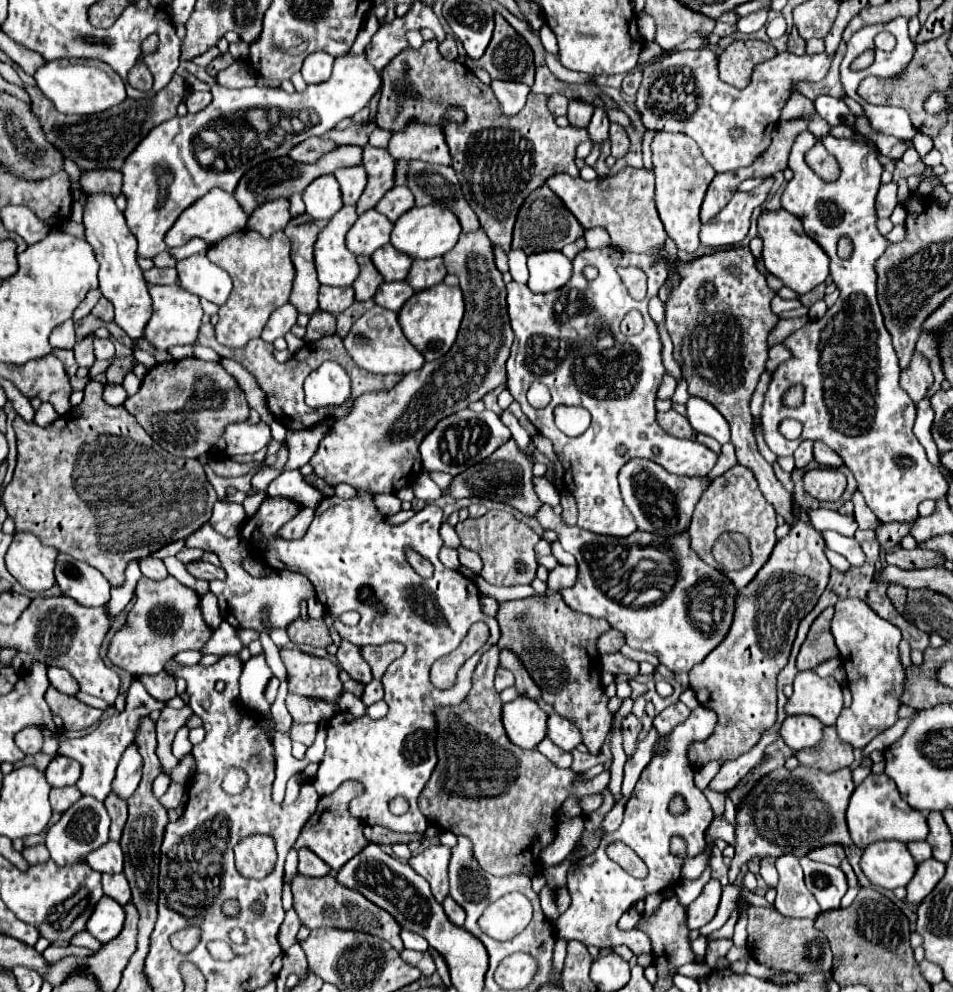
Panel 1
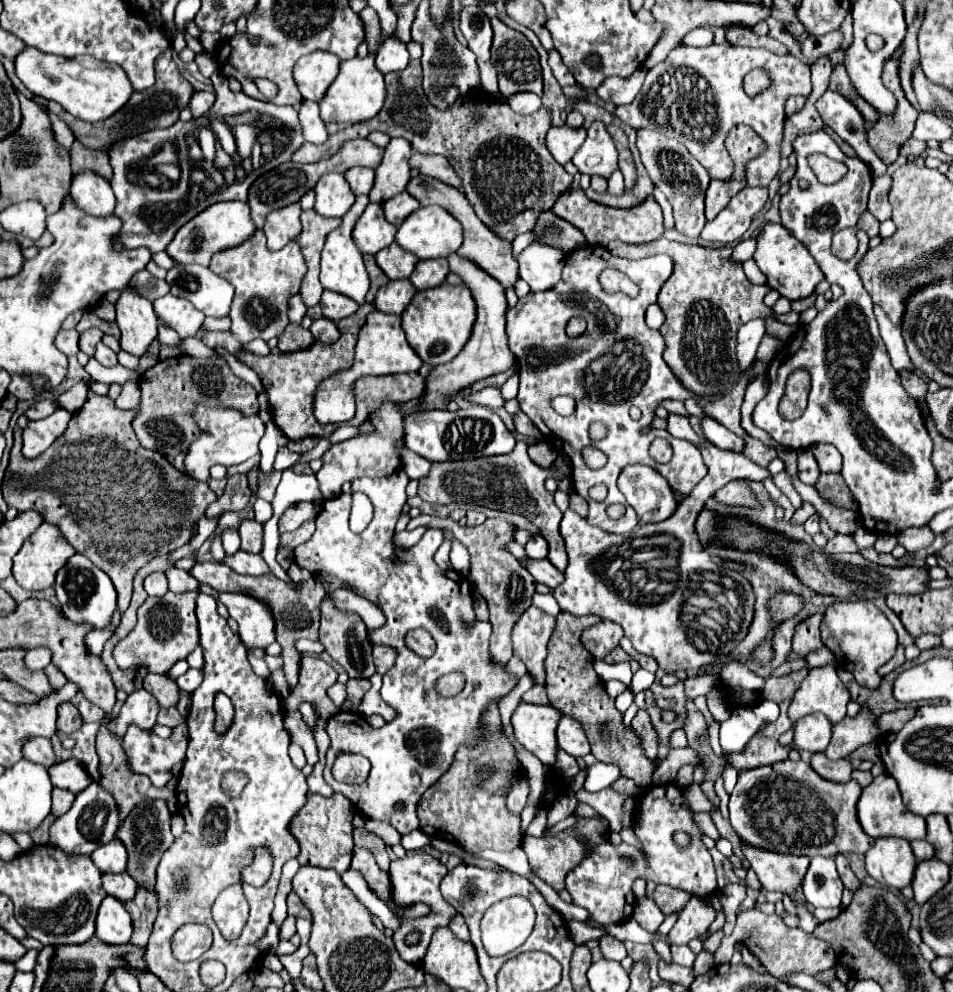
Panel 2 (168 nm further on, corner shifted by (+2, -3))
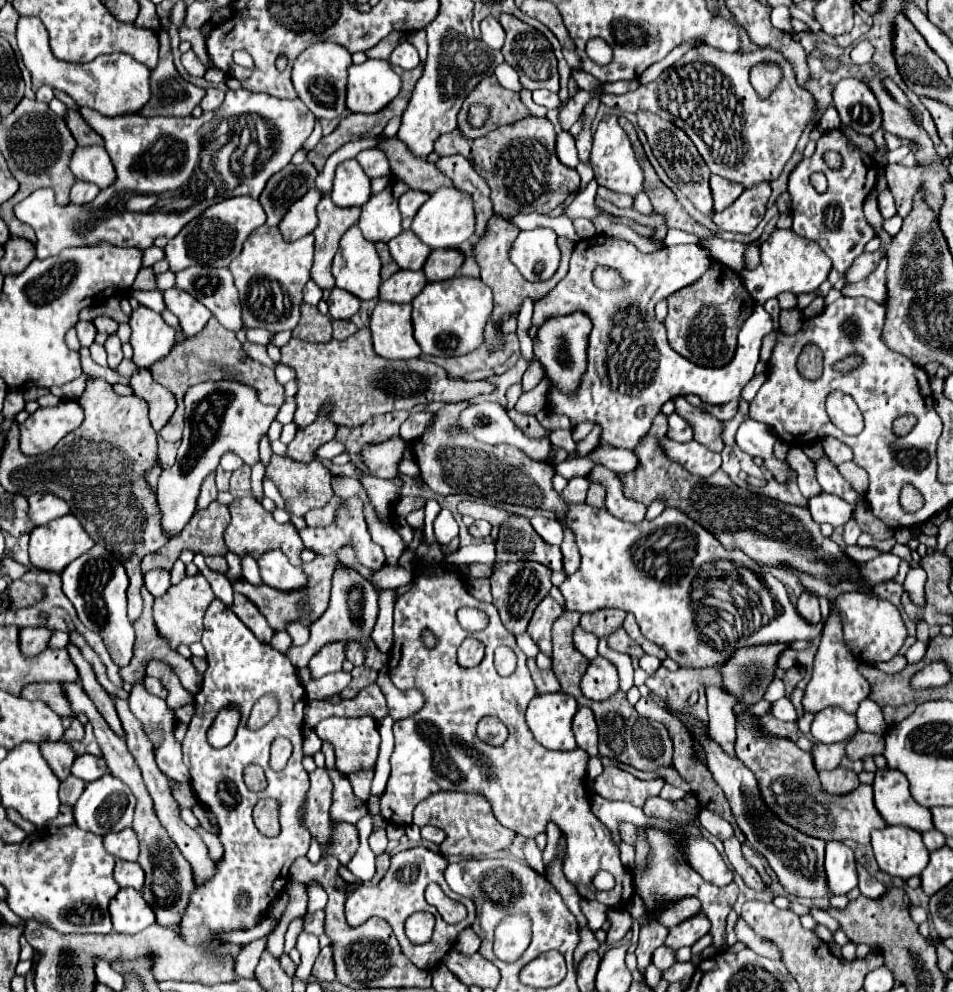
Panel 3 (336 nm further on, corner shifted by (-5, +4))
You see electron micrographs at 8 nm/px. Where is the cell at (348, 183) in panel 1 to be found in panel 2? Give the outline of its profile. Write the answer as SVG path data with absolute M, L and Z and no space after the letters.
M351 167L345 177L355 195L367 195L375 183L375 171L369 167Z

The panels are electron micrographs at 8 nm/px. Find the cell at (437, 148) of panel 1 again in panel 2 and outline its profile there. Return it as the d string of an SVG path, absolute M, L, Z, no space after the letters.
M415 153L409 163L411 163L411 167L417 167L421 175L429 175L429 177L439 179L439 181L461 191L461 179L457 177L457 173L453 171L453 167L449 165L449 161L445 157Z

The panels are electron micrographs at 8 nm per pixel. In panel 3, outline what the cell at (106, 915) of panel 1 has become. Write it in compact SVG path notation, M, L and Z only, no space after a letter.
M122 888L110 902L112 926L120 934L138 934L156 922L152 908L144 902L142 892Z

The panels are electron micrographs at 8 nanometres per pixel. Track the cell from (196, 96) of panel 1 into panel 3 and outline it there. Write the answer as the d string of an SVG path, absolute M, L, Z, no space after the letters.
M208 88L206 90L206 96L200 102L200 108L214 112L222 104L222 100L224 100L224 92L220 88Z

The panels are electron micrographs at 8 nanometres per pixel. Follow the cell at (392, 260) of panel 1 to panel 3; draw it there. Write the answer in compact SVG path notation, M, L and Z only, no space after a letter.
M404 230L402 234L398 234L388 242L388 246L394 262L404 270L422 270L430 254L430 248L422 244L412 230Z

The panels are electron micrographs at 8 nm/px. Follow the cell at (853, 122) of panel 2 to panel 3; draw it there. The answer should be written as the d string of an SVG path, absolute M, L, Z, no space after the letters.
M840 80L832 92L832 98L844 126L866 136L880 128L880 106L872 90L868 90L862 80Z

